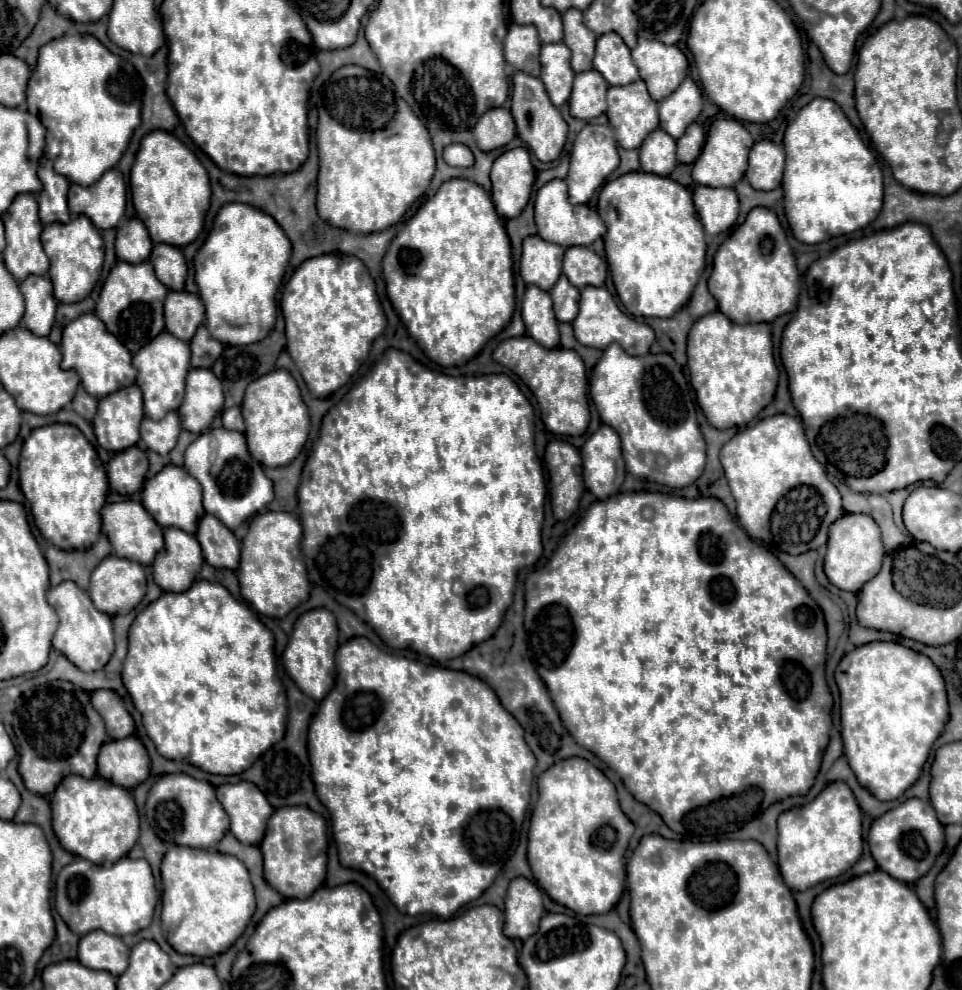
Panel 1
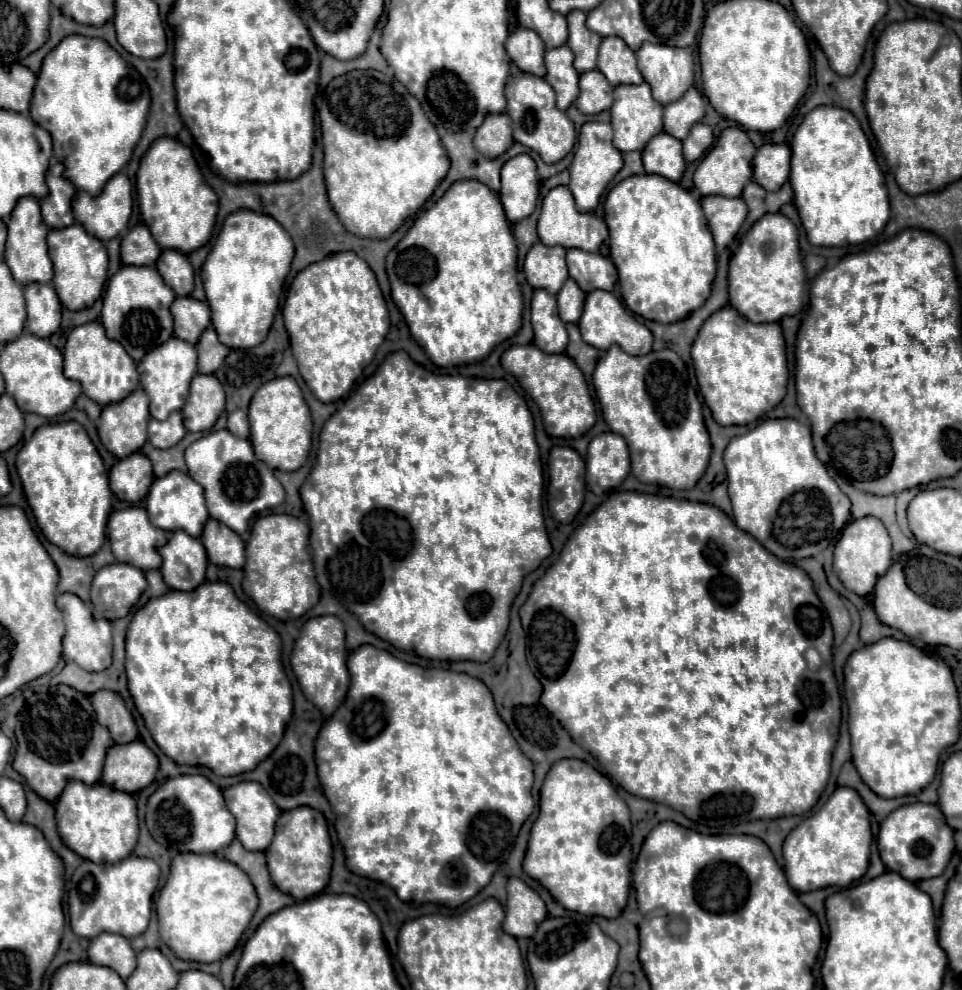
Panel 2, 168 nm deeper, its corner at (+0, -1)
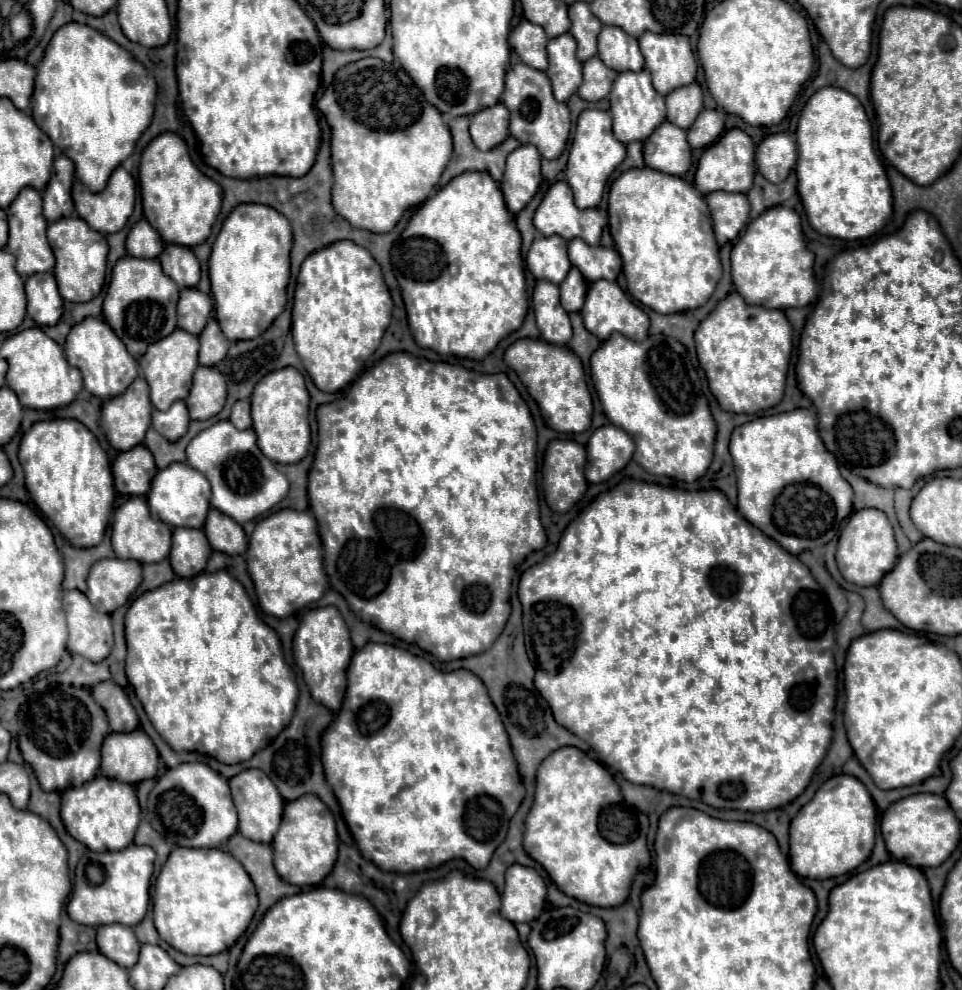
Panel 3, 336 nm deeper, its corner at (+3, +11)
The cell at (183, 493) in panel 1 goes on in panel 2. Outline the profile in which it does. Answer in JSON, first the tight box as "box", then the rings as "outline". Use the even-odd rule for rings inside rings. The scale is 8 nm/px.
{"box":[146,471,208,537],"outline":[[[170,471],[168,475],[152,483],[150,493],[146,497],[146,511],[154,527],[160,527],[164,531],[182,529],[192,537],[200,537],[204,523],[208,521],[208,509],[204,503],[204,487],[200,487],[200,483],[196,483],[188,473],[182,473],[182,471]]]}

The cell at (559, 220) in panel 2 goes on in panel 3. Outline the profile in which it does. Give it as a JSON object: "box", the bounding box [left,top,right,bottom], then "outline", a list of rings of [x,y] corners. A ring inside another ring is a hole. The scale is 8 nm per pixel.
{"box":[533,181,607,245],"outline":[[[557,181],[549,187],[549,191],[545,193],[545,197],[543,197],[543,201],[537,207],[535,217],[533,217],[533,225],[541,235],[561,235],[563,239],[581,237],[589,245],[599,245],[601,231],[603,231],[605,223],[607,223],[607,219],[605,219],[605,215],[599,213],[599,209],[581,211],[579,207],[575,207],[573,193],[569,191],[569,185],[565,181]]]}

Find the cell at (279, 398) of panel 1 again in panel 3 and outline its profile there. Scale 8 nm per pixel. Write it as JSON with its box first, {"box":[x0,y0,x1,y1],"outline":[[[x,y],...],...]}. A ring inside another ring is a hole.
{"box":[251,367,311,463],"outline":[[[283,367],[271,371],[257,383],[251,395],[253,431],[257,433],[257,445],[275,463],[297,463],[307,455],[311,443],[309,431],[309,393],[305,389],[303,375],[295,367]]]}

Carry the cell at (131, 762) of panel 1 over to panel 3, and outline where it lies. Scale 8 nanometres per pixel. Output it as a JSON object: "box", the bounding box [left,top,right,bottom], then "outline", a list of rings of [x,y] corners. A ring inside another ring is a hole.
{"box":[101,729,157,785],"outline":[[[141,729],[131,733],[109,733],[101,747],[101,771],[109,779],[135,785],[155,777],[157,763],[157,747]]]}

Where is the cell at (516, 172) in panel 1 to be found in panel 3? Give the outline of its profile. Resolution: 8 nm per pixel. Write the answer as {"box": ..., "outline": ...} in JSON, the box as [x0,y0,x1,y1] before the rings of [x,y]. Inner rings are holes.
{"box":[501,145,541,213],"outline":[[[519,145],[507,155],[507,167],[501,181],[501,191],[511,213],[519,213],[535,195],[541,183],[541,159],[533,145]]]}

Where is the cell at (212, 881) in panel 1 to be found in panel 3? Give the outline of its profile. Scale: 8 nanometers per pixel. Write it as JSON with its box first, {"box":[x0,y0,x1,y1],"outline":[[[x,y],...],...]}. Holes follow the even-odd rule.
{"box":[153,847,255,955],"outline":[[[175,847],[155,883],[153,921],[159,937],[185,955],[215,955],[229,949],[243,935],[255,911],[253,881],[241,863],[221,849]]]}

